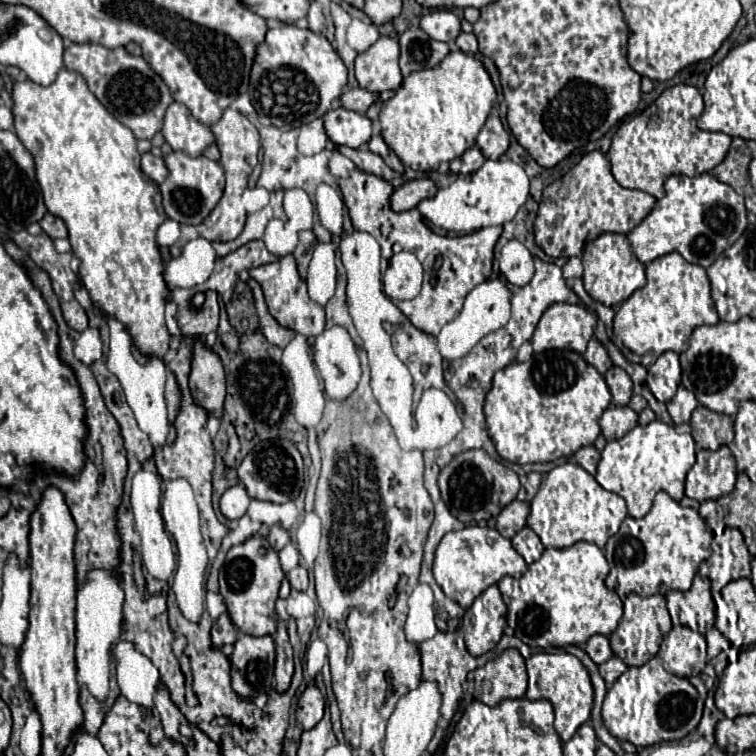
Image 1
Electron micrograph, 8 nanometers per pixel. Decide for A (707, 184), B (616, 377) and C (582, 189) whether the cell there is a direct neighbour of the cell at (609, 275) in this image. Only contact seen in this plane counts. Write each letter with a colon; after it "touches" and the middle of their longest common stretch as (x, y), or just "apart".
A: touches (633, 253)
B: apart
C: touches (600, 235)

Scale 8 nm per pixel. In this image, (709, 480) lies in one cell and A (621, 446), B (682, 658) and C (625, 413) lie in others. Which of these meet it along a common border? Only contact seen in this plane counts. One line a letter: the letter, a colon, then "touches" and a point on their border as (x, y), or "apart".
A: touches (688, 471)
B: apart
C: apart

